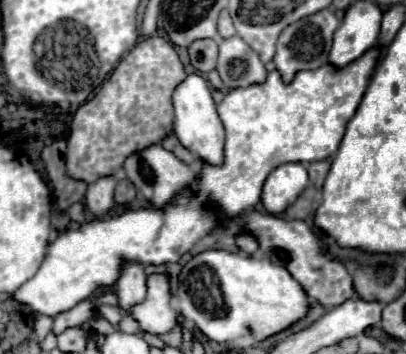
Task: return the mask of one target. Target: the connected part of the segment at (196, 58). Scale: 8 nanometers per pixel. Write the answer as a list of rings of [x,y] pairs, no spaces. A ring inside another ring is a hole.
[[[198,39],[188,47],[190,63],[196,71],[208,73],[216,67],[218,59],[218,39]]]

